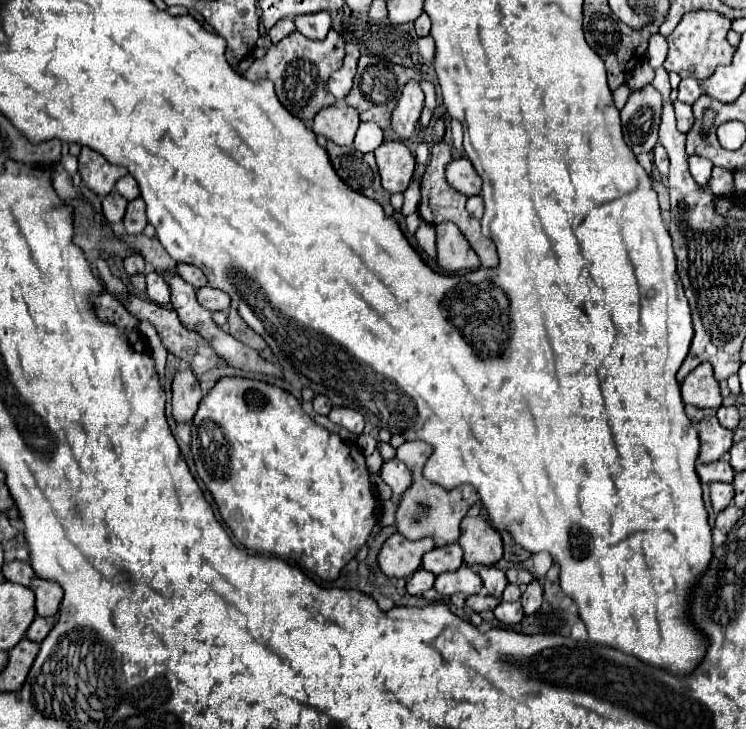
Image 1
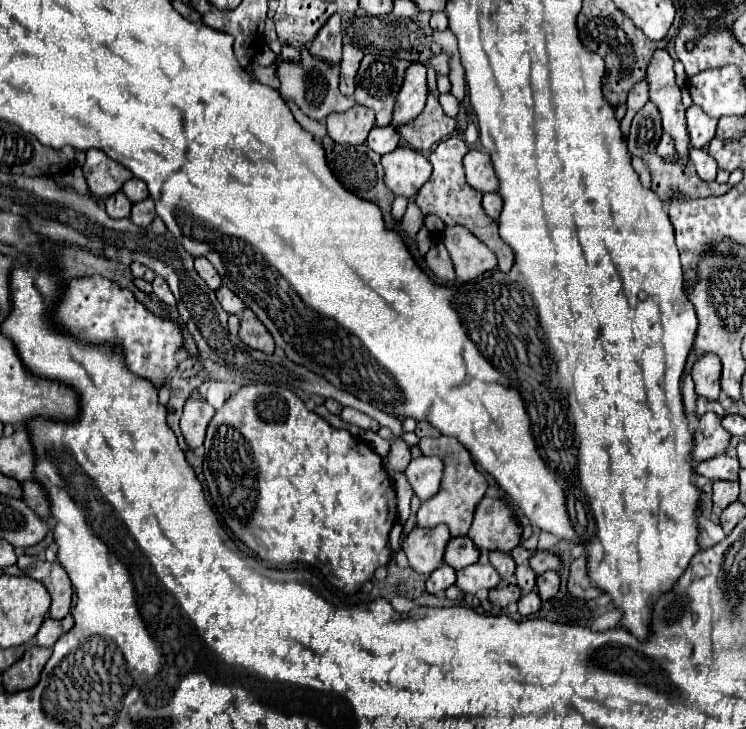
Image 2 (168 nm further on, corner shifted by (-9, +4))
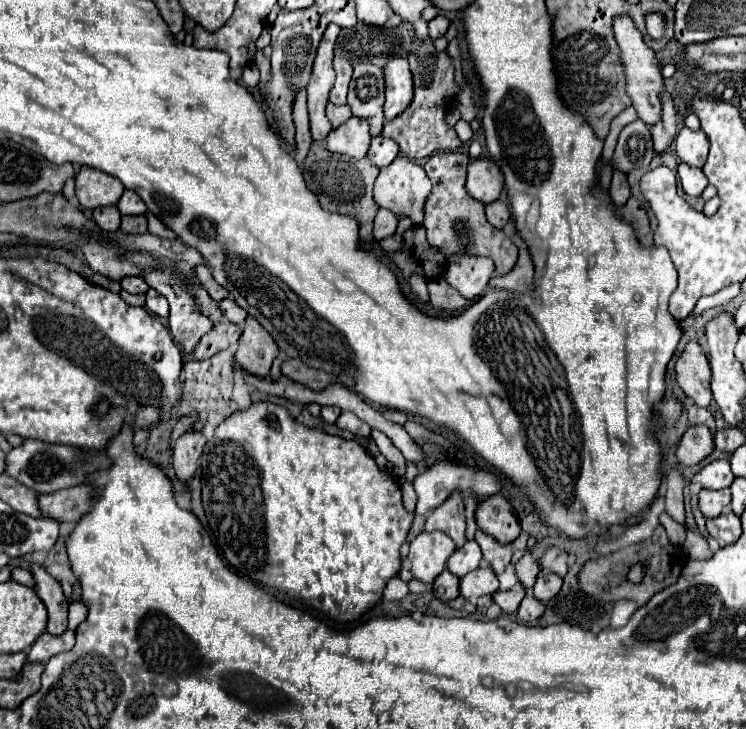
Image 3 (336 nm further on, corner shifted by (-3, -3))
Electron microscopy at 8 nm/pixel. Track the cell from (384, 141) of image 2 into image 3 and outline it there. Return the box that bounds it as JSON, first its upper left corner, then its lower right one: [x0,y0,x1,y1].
[368,136,398,168]

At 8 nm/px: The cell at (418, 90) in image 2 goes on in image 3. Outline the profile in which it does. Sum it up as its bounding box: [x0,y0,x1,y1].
[384,58,414,120]

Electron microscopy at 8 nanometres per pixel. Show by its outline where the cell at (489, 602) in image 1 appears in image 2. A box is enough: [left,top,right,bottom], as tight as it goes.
[488,585,520,609]

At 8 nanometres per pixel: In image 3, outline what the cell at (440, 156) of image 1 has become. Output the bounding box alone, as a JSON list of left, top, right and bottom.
[424,152,518,274]

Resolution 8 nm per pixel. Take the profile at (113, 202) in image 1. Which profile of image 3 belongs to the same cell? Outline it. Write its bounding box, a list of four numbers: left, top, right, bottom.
[94,206,122,232]

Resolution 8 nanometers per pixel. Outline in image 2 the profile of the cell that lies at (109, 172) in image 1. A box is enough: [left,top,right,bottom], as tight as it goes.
[82,149,132,197]

